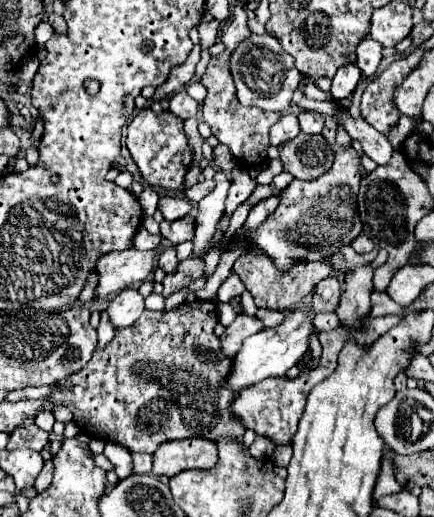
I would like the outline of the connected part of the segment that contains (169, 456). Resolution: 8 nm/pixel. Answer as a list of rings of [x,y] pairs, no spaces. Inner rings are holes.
[[[188,438],[180,442],[164,442],[154,452],[154,474],[174,476],[192,468],[212,468],[218,462],[218,450],[212,440]]]

